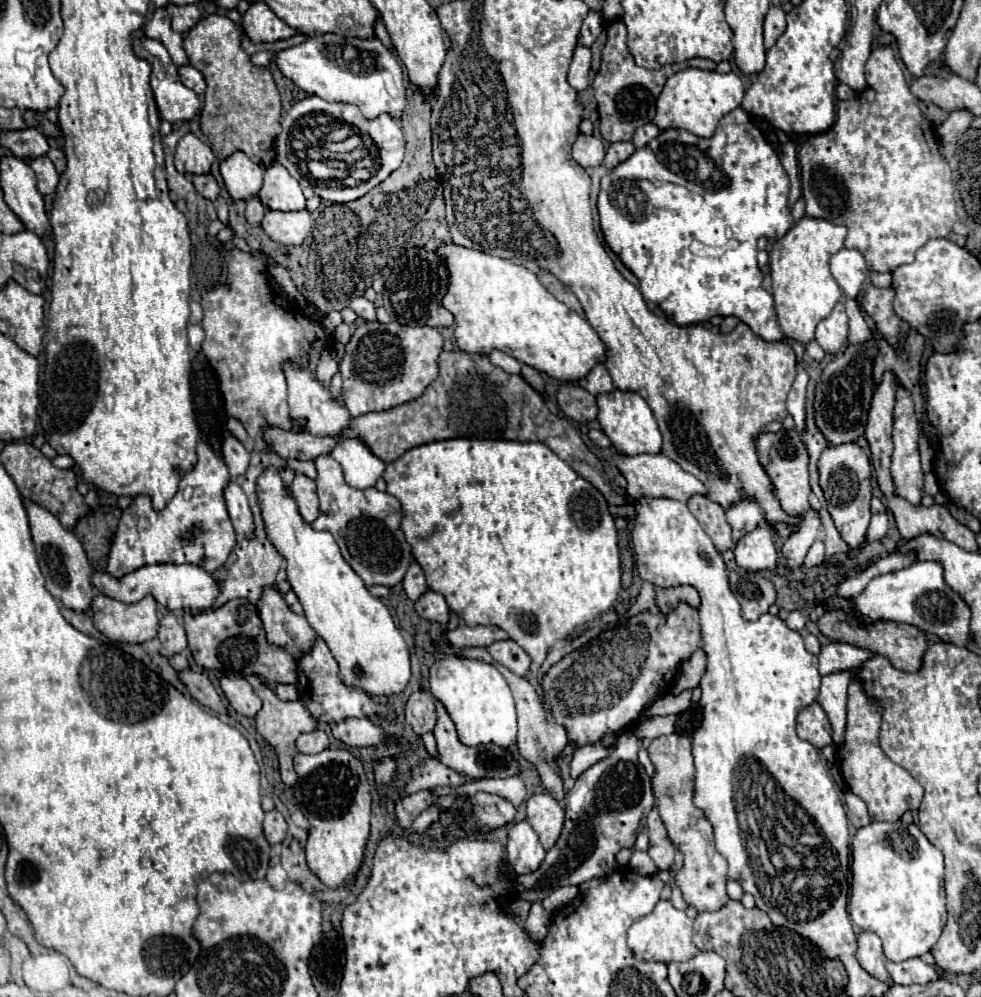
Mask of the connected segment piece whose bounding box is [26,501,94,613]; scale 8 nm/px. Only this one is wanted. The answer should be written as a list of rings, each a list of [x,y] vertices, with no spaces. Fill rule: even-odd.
[[[26,501],[26,511],[30,519],[30,529],[32,529],[32,539],[36,545],[36,555],[38,563],[42,569],[42,575],[46,577],[46,589],[68,609],[78,611],[78,613],[90,613],[92,609],[92,585],[90,585],[90,563],[86,559],[86,553],[80,545],[80,541],[74,537],[72,531],[64,529],[60,521],[40,505],[34,505]]]

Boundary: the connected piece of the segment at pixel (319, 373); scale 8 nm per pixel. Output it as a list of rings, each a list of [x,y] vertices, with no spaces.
[[[328,351],[322,353],[322,359],[320,359],[318,369],[316,369],[316,377],[320,379],[320,383],[328,387],[328,383],[330,383],[330,379],[334,377],[336,371],[338,371],[338,363],[334,361],[334,357],[332,357]]]

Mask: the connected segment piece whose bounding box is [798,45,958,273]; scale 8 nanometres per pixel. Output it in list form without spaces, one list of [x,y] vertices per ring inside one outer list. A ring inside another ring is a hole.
[[[882,45],[870,53],[866,81],[868,87],[856,99],[836,103],[834,125],[824,133],[812,135],[800,147],[798,165],[806,215],[826,217],[836,225],[846,225],[848,237],[844,245],[858,249],[866,257],[870,271],[886,273],[914,261],[916,251],[928,241],[948,237],[958,215],[950,165],[938,153],[938,141],[930,135],[930,123],[922,117],[916,97],[910,93],[904,73],[894,59],[892,47]]]

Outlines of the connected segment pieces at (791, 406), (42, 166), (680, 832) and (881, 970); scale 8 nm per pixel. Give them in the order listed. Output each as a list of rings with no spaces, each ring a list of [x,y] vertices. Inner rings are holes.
[[[802,365],[796,367],[798,375],[792,383],[792,391],[788,395],[788,413],[796,421],[796,429],[804,431],[804,397],[806,397],[806,385],[808,385],[808,373]]]
[[[36,157],[30,161],[30,167],[34,169],[38,177],[38,189],[42,195],[50,195],[58,187],[58,173],[48,157]]]
[[[664,735],[656,737],[648,745],[648,755],[654,765],[652,791],[656,797],[658,813],[668,829],[670,839],[684,855],[684,865],[676,873],[676,887],[682,891],[688,905],[698,911],[718,911],[728,901],[726,893],[726,859],[714,849],[714,829],[704,817],[702,809],[694,805],[694,761],[692,741],[686,735]]]
[[[860,931],[858,933],[858,951],[856,951],[856,959],[862,965],[862,969],[866,969],[872,977],[878,977],[880,981],[886,981],[890,975],[886,971],[886,957],[882,953],[882,941],[876,933],[872,931]]]

